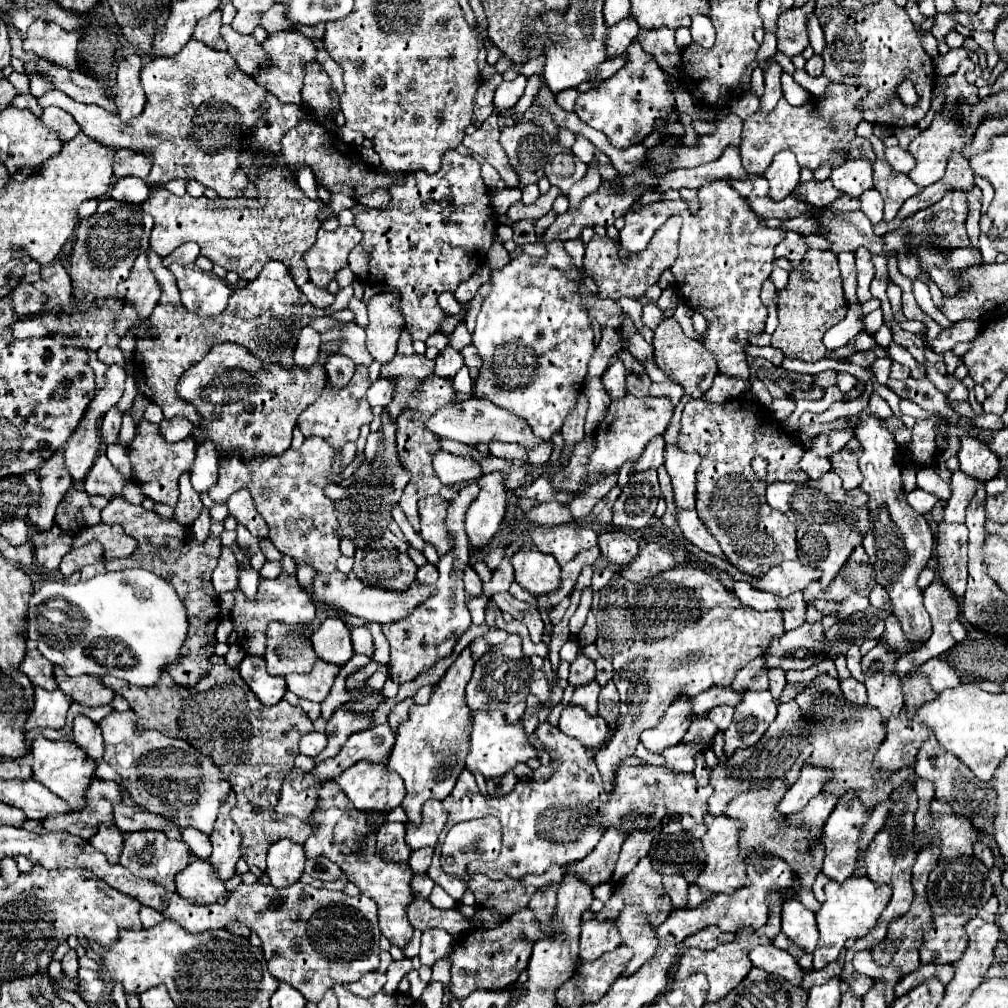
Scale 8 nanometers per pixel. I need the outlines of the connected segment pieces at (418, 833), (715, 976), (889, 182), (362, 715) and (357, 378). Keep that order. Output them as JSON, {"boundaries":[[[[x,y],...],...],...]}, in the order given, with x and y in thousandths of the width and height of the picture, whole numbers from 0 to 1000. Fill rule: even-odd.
{"boundaries":[[[[426,794],[426,798],[422,798],[420,802],[420,815],[416,821],[406,821],[402,835],[406,837],[408,843],[416,843],[416,841],[424,841],[424,839],[432,839],[434,831],[439,823],[443,815],[443,806],[438,800],[438,796]]],[[[739,921],[735,923],[729,933],[725,937],[713,937],[711,940],[707,942],[693,942],[693,940],[680,940],[678,946],[674,948],[674,956],[672,956],[672,964],[670,964],[670,972],[676,972],[676,970],[682,970],[689,964],[697,964],[703,972],[703,984],[701,984],[701,994],[711,994],[715,990],[719,990],[741,966],[743,962],[747,960],[747,956],[743,956],[743,942],[749,940],[751,937],[763,937],[765,933],[761,931],[753,931],[749,927],[749,923],[745,921]]],[[[855,120],[849,127],[850,135],[858,135],[864,139],[866,149],[870,153],[870,161],[866,163],[866,181],[868,181],[868,188],[876,194],[878,198],[878,208],[876,208],[876,218],[884,220],[888,218],[892,206],[896,204],[896,200],[904,194],[908,194],[914,187],[910,183],[906,183],[902,179],[902,175],[894,173],[894,171],[886,171],[882,167],[882,163],[876,159],[876,141],[865,132],[865,124],[860,120]]],[[[336,700],[330,706],[328,714],[324,716],[322,728],[324,728],[326,736],[324,736],[322,744],[316,750],[311,752],[313,758],[318,758],[320,754],[324,754],[328,750],[334,750],[334,746],[338,744],[338,740],[346,734],[346,730],[350,726],[364,724],[368,720],[370,720],[370,704],[364,704],[364,706],[346,706],[340,700]]],[[[354,363],[348,379],[338,385],[338,387],[330,387],[326,385],[326,381],[320,385],[318,393],[305,405],[299,409],[295,423],[301,429],[303,435],[309,433],[316,433],[322,435],[324,440],[328,442],[340,442],[342,438],[352,438],[356,435],[356,425],[360,421],[366,421],[370,417],[370,409],[362,397],[362,389],[366,385],[366,375],[364,375],[364,365],[362,363]]]]}

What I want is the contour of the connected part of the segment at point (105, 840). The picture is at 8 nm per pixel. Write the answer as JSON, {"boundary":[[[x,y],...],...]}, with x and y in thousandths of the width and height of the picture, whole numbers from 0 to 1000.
{"boundary":[[[100,817],[96,827],[88,831],[88,837],[92,837],[92,841],[102,845],[106,853],[116,853],[120,845],[120,823],[116,823],[114,819]]]}

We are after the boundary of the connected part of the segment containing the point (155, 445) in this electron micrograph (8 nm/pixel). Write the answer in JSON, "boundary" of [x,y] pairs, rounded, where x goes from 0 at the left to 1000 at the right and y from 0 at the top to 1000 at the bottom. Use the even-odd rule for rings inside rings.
{"boundary":[[[140,417],[130,438],[122,440],[122,437],[116,435],[114,440],[120,440],[120,442],[126,444],[128,456],[130,456],[130,460],[134,462],[134,472],[132,472],[132,476],[134,476],[134,480],[140,484],[140,488],[142,488],[146,494],[154,496],[154,498],[172,502],[172,500],[176,500],[176,494],[178,494],[178,484],[176,484],[178,472],[180,472],[182,468],[189,468],[189,464],[191,464],[191,458],[193,458],[193,440],[191,440],[191,435],[184,435],[184,437],[180,437],[180,438],[168,440],[168,438],[160,437],[156,425],[158,425],[158,421]]]}

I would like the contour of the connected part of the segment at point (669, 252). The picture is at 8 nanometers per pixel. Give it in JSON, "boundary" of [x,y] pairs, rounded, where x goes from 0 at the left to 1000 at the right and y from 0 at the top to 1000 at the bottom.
{"boundary":[[[668,214],[668,218],[662,218],[648,234],[648,238],[644,240],[644,246],[640,246],[640,250],[636,252],[624,252],[624,260],[616,260],[614,258],[613,248],[615,246],[614,237],[607,237],[604,234],[588,234],[586,240],[582,242],[582,252],[580,252],[580,270],[582,274],[588,274],[590,282],[594,284],[594,294],[612,298],[614,294],[624,294],[624,296],[634,296],[638,294],[640,286],[650,282],[656,274],[658,268],[666,266],[666,262],[672,258],[672,238],[674,238],[674,226],[676,226],[676,218],[672,218],[672,214]]]}

